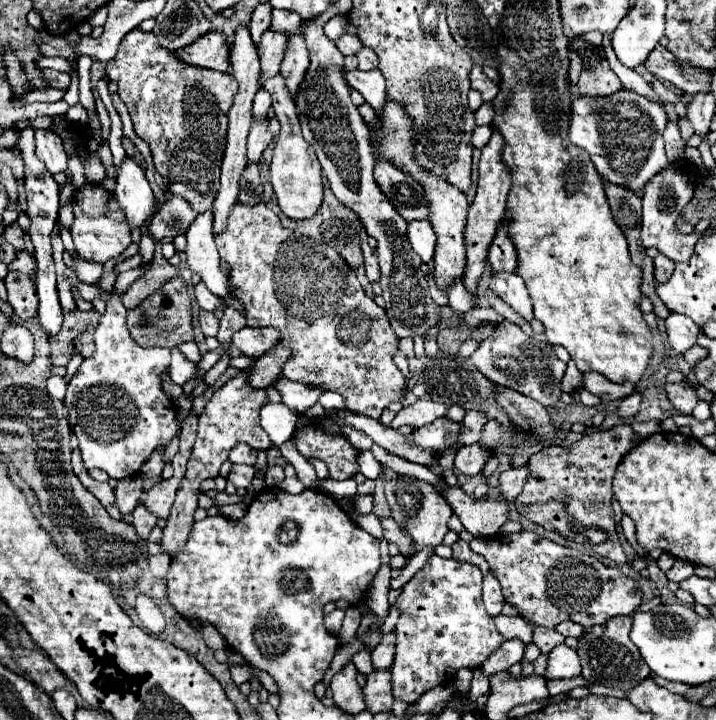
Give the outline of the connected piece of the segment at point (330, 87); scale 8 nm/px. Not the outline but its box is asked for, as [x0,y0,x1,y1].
[296,17,440,337]

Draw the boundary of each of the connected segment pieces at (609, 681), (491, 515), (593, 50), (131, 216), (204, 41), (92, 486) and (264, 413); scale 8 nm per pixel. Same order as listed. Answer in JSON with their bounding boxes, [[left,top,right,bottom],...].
[[578,617,650,691],[438,487,508,537],[568,35,622,97],[114,157,156,229],[174,31,228,73],[72,449,124,519],[260,403,296,445]]

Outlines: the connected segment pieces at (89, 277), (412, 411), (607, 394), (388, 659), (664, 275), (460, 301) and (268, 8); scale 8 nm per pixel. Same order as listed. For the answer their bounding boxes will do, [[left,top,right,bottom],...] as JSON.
[[64,251,102,285],[392,399,448,429],[582,373,634,403],[372,633,394,671],[654,255,674,283],[448,281,478,313],[250,1,272,43]]

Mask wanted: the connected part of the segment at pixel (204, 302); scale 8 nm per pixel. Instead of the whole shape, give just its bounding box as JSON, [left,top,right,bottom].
[194,282,224,311]

